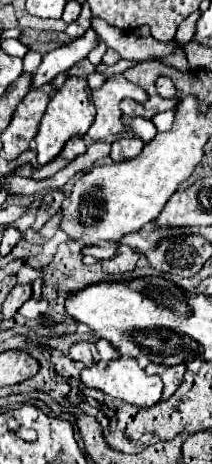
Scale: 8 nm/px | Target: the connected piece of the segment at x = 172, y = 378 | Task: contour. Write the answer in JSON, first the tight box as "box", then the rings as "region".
{"box":[145,364,185,400],"region":[[[149,364],[145,368],[147,374],[157,374],[163,378],[163,400],[169,398],[177,388],[179,384],[183,382],[183,374],[185,374],[185,364],[177,364],[177,366],[167,366],[167,364]]]}

